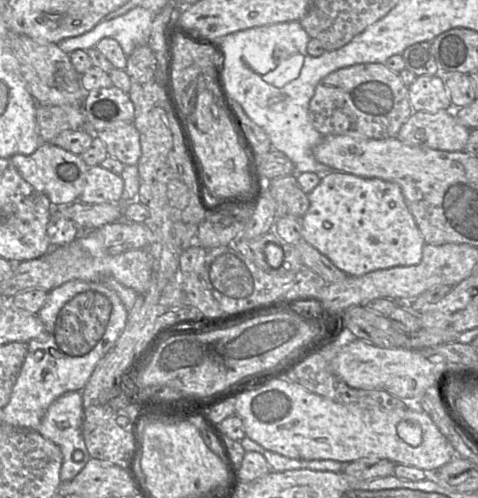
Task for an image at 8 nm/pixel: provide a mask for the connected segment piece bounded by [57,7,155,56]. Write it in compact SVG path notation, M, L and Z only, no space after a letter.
M135 7L127 13L109 21L101 21L82 35L63 39L58 47L67 54L74 50L88 50L106 37L115 39L124 54L129 56L135 48L148 45L154 13L143 7Z

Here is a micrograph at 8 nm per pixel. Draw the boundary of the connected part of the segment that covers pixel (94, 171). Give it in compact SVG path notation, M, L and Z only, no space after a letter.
M100 165L90 166L78 201L92 204L118 203L122 192L123 180L120 175Z

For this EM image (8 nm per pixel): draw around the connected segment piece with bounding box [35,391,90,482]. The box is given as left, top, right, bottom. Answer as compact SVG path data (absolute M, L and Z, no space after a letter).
M71 391L57 398L48 407L38 427L35 429L47 440L53 442L60 448L62 453L62 465L60 477L62 482L71 481L90 460L83 435L83 402L82 393L79 391Z

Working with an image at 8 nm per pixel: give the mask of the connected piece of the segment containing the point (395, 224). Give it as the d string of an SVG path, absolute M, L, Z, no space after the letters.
M332 171L307 196L309 207L300 219L301 238L347 276L421 261L426 243L398 184Z

